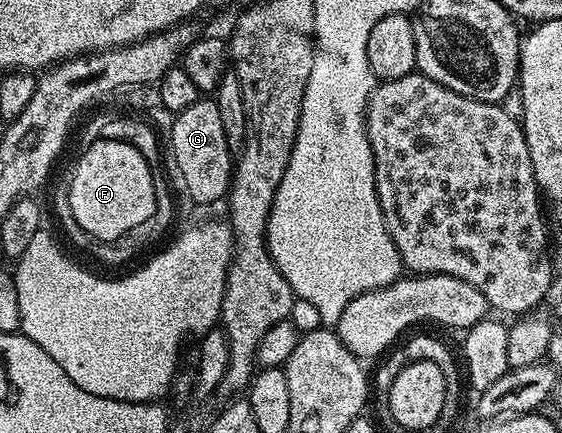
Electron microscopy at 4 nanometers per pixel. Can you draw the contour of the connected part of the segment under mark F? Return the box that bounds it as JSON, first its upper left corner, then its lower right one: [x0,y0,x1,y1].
[67,140,156,242]

